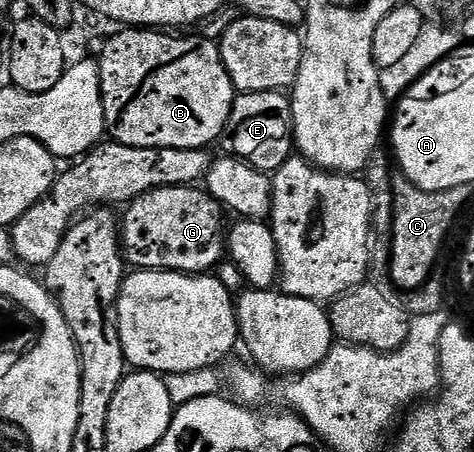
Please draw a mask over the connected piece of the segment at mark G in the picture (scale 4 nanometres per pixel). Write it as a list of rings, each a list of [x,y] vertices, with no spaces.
[[[176,185],[152,189],[150,193],[144,193],[142,197],[128,202],[125,211],[125,218],[122,216],[119,221],[119,236],[124,260],[134,270],[169,269],[172,273],[205,275],[216,270],[226,256],[227,225],[221,222],[223,209],[204,188]]]

